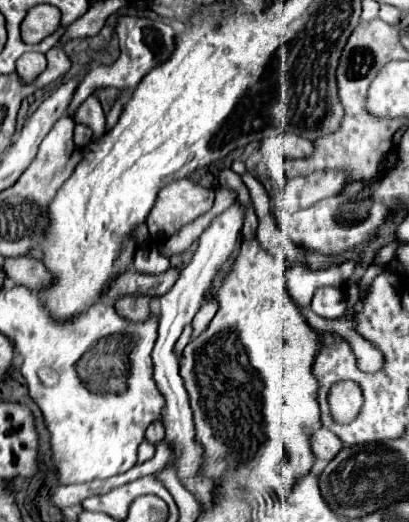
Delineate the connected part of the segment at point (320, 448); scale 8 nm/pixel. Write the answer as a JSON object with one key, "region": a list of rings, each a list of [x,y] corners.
{"region":[[[321,427],[313,437],[311,437],[311,449],[313,449],[313,455],[317,461],[321,463],[329,463],[337,453],[339,449],[343,447],[343,443],[325,427]]]}

